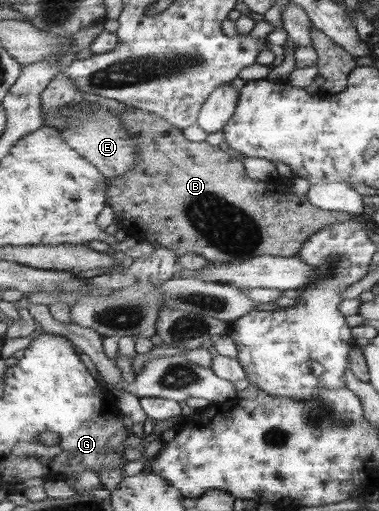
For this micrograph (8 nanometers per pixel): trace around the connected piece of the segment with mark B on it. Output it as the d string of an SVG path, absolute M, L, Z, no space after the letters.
M128 107L126 110L122 113L116 113L119 114L119 118L124 122L124 125L130 130L130 133L134 134L134 139L136 140L136 143L138 144L138 164L136 164L136 168L133 170L130 170L127 174L124 176L115 177L113 179L110 179L108 181L108 186L110 187L108 189L108 204L112 207L112 210L115 212L115 216L121 217L124 220L124 226L121 228L125 233L127 233L128 236L135 237L136 239L147 241L153 244L153 246L166 246L167 248L170 248L171 250L174 250L174 253L177 256L183 256L185 252L195 252L195 254L198 254L199 256L202 256L207 261L217 262L217 261L226 261L226 262L241 262L246 261L251 258L255 258L257 256L261 255L271 255L271 256L283 256L283 257L297 257L298 254L301 252L301 249L304 248L304 244L313 236L313 233L319 232L320 230L323 230L324 228L328 228L328 226L333 226L334 224L337 224L338 222L345 222L353 217L352 214L347 214L346 212L337 212L336 210L323 210L322 208L319 208L318 206L315 206L314 204L311 204L311 201L308 199L308 195L293 195L291 191L289 190L290 185L290 179L284 178L282 180L271 180L271 181L265 181L261 182L260 180L253 180L252 178L249 178L249 175L247 174L244 162L241 162L241 159L238 155L236 155L231 150L223 151L221 148L216 146L212 146L209 144L209 142L206 141L200 141L200 142L192 142L187 140L185 138L185 134L183 134L183 129L180 127L173 126L173 123L167 122L167 120L161 118L161 116L143 111L142 109L135 109L135 107Z

